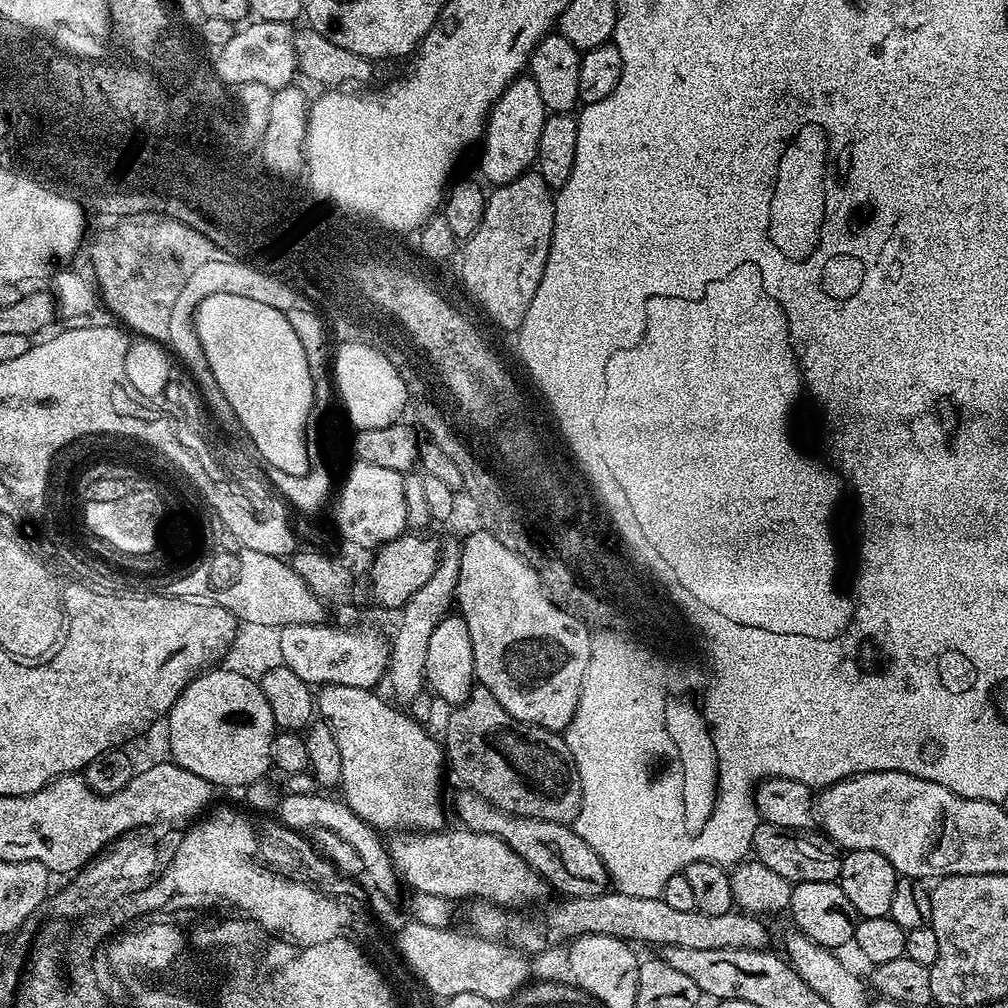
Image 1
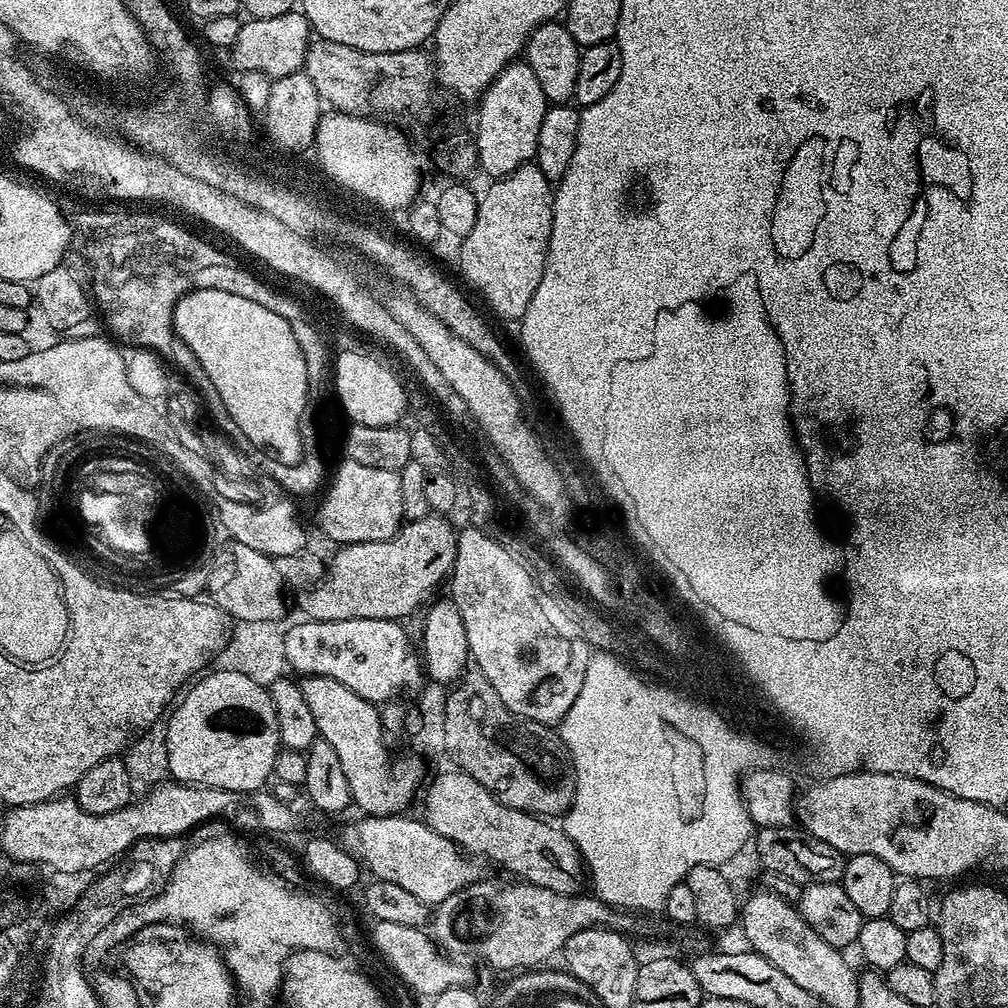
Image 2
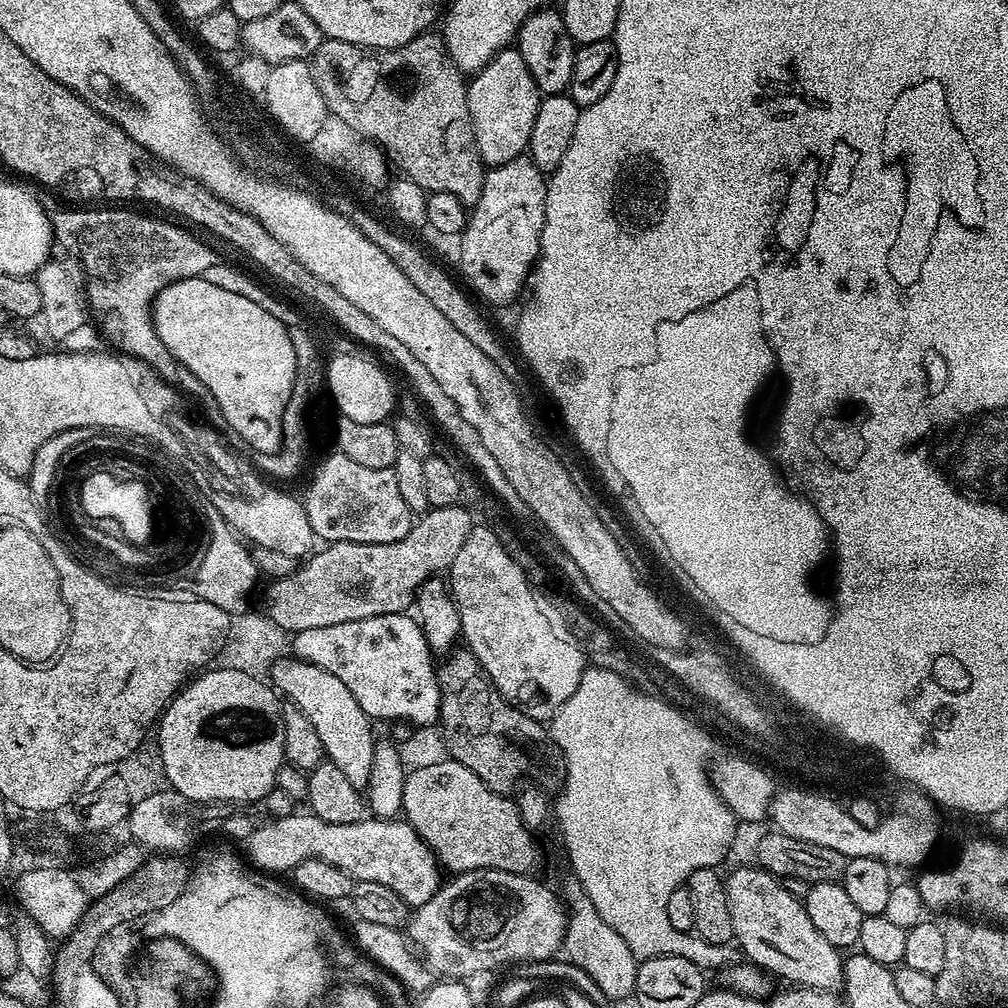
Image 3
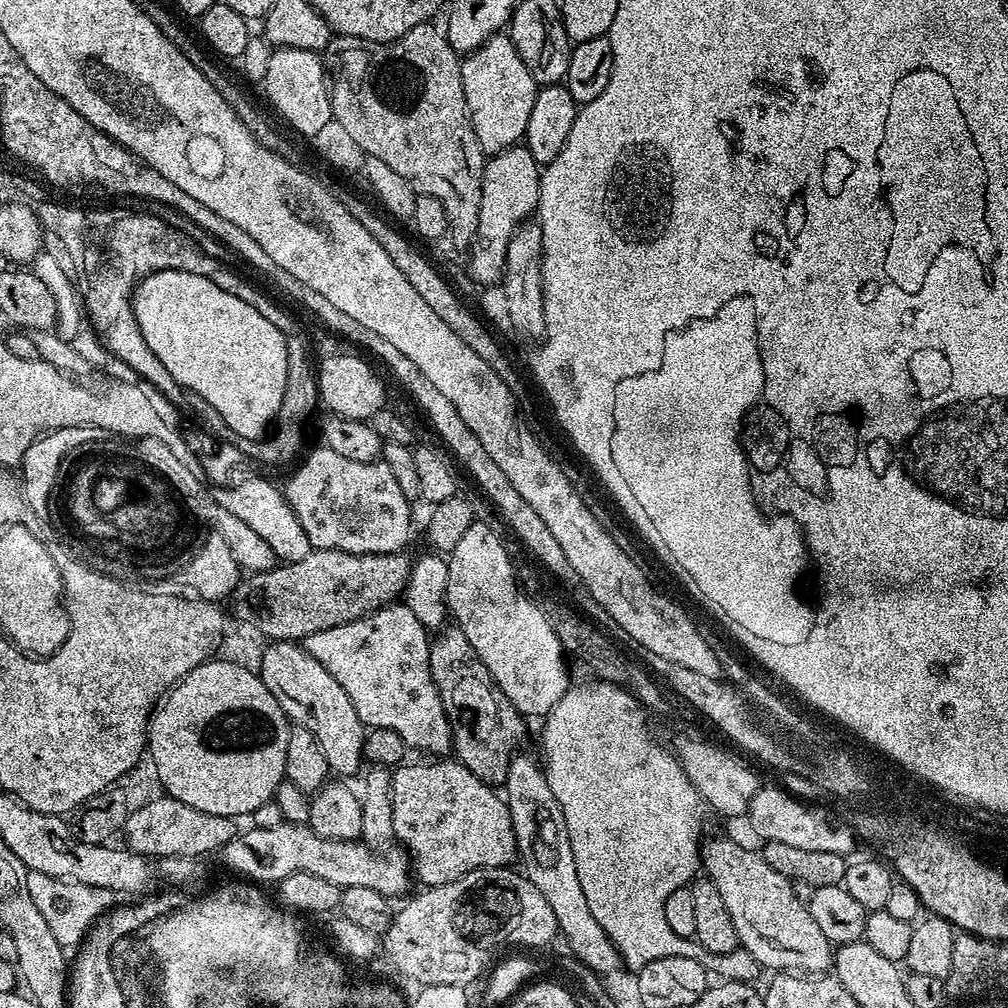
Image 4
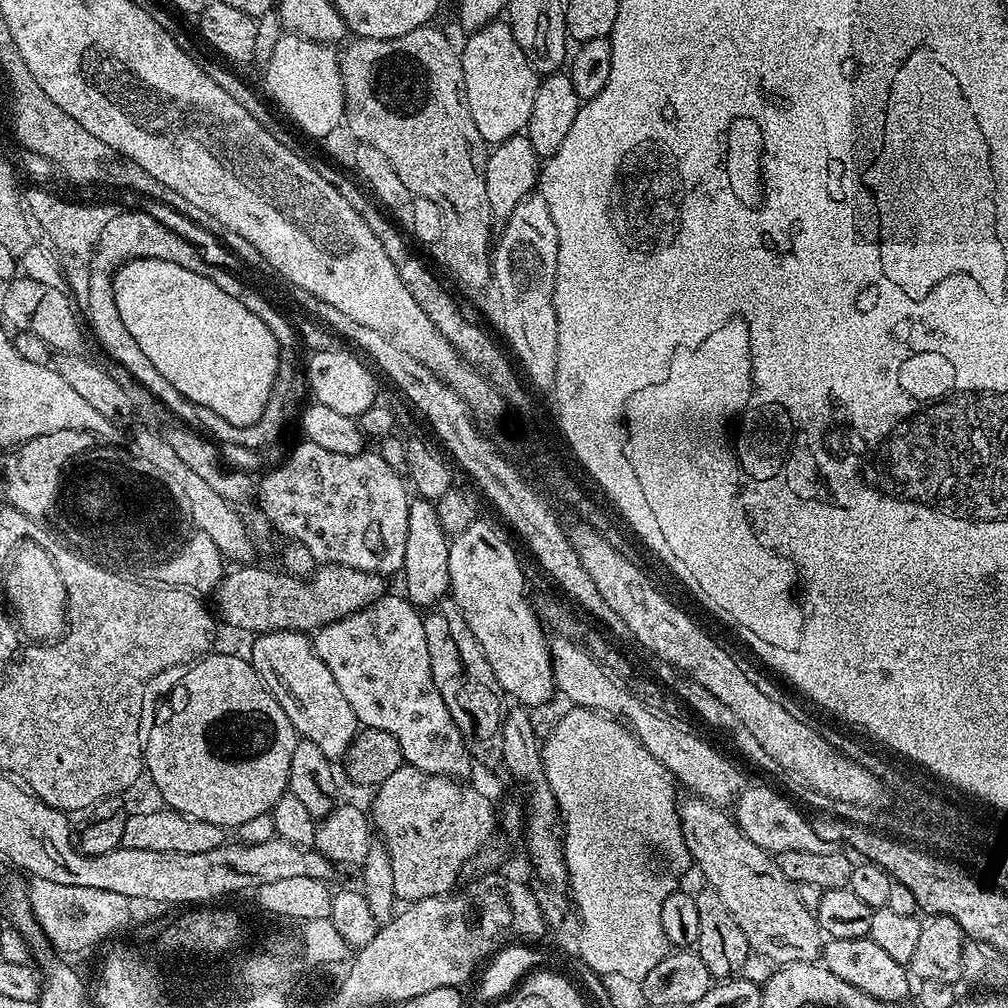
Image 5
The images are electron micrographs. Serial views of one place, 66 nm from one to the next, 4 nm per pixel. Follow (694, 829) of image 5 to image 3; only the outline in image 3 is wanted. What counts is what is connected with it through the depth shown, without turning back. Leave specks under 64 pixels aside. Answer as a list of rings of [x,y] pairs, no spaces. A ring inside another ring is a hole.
[[[759,866],[736,868],[727,873],[724,885],[730,902],[730,922],[734,922],[732,935],[741,953],[758,968],[767,970],[773,977],[781,976],[789,985],[801,988],[820,988],[823,992],[839,989],[844,983],[844,960],[841,949],[834,947],[810,922],[802,900],[790,894],[777,877]]]

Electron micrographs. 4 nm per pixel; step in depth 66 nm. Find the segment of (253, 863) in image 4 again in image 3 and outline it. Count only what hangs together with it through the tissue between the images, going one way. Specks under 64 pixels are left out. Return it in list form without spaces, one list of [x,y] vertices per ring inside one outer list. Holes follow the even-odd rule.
[[[293,814],[265,822],[249,836],[246,847],[249,858],[261,868],[261,873],[288,874],[313,856],[322,862],[330,862],[330,866],[338,866],[338,870],[350,874],[353,881],[382,882],[382,886],[390,886],[390,890],[394,890],[394,894],[405,900],[412,910],[421,908],[442,883],[442,869],[435,854],[400,818],[365,818],[349,824],[334,824],[322,822],[322,818],[311,814]]]

